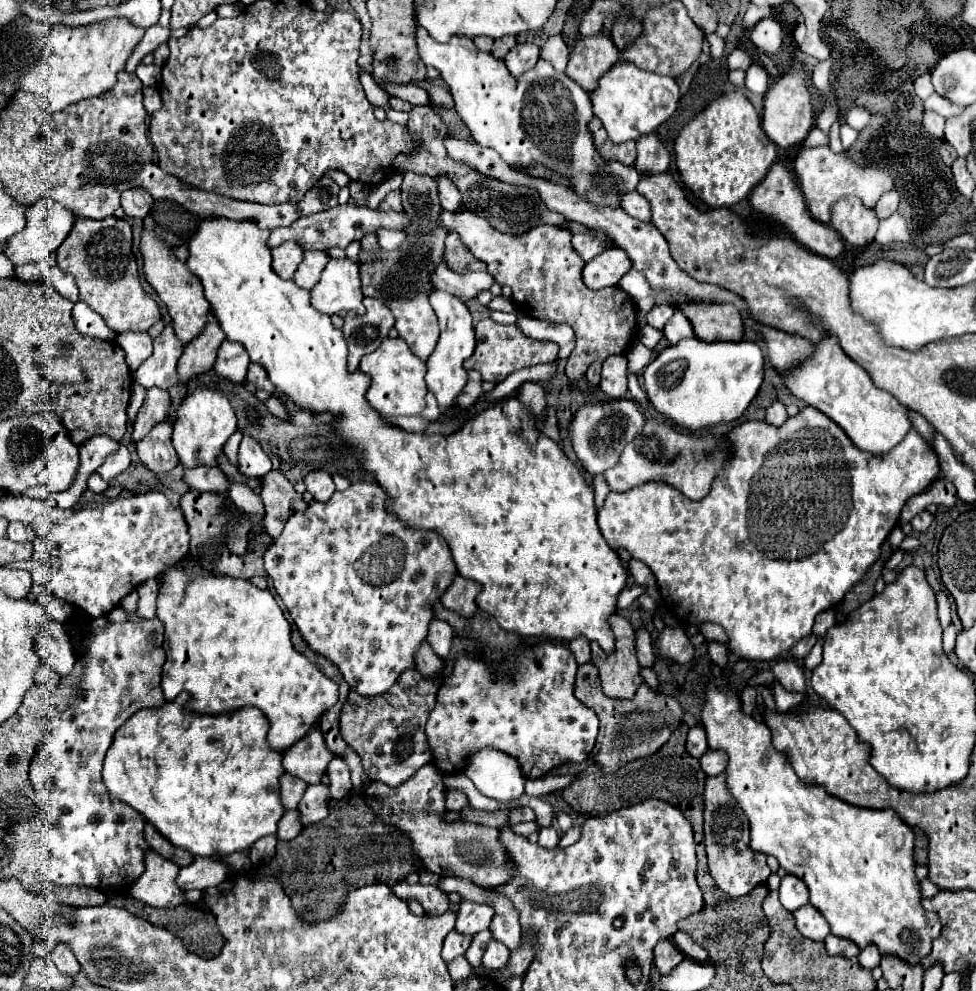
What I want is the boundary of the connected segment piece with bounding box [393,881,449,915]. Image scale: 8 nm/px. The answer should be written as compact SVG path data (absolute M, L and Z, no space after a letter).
M402 881L393 889L393 893L401 899L421 903L427 915L439 915L449 911L449 897L437 885L421 885L421 883L407 885L405 881Z

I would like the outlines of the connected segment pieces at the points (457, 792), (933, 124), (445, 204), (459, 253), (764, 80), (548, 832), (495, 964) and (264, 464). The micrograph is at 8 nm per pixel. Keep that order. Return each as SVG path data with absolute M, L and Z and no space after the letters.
M449 789L447 791L447 809L459 811L465 805L469 805L469 799L467 799L467 795L461 789Z
M925 111L925 115L922 118L922 125L933 137L937 137L937 139L943 137L943 123L945 123L945 119L941 115L937 115L933 111Z
M445 175L437 177L437 191L439 191L441 207L445 211L457 211L459 209L459 205L461 205L461 193L453 185L453 181L449 181L449 177L445 177Z
M451 232L445 240L445 263L451 271L469 273L469 271L485 271L485 263L475 259L473 253L462 243L459 235Z
M751 65L747 69L747 79L745 79L745 87L751 93L765 93L769 89L769 75L761 65Z
M553 827L539 831L539 845L541 845L541 847L545 847L545 849L555 849L557 843L559 843L559 835L557 835L557 831L555 831Z
M491 941L483 955L483 967L485 969L503 969L509 961L509 953L511 951L505 945L501 945L501 941Z
M245 435L239 445L239 471L251 479L263 477L267 471L271 471L271 459L255 437Z

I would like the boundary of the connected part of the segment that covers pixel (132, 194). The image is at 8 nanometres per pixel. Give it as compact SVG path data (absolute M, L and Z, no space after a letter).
M127 189L121 193L121 207L127 217L139 217L139 219L147 217L153 203L155 203L155 199L147 191Z

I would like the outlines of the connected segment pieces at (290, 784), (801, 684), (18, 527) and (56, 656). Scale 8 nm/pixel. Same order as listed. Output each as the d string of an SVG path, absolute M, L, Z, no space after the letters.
M283 773L283 777L281 777L281 803L283 803L283 807L297 809L299 801L305 795L305 789L307 789L305 781L301 781L289 773Z
M781 661L773 667L775 677L781 685L793 693L805 693L805 675L793 661Z
M17 521L9 523L7 537L9 537L11 541L17 541L17 543L33 543L33 541L35 541L35 533L33 533L33 529L31 529L29 525L25 525L25 523L17 523Z
M51 623L37 635L37 655L49 663L59 677L67 677L71 673L75 657L67 631L61 623Z

